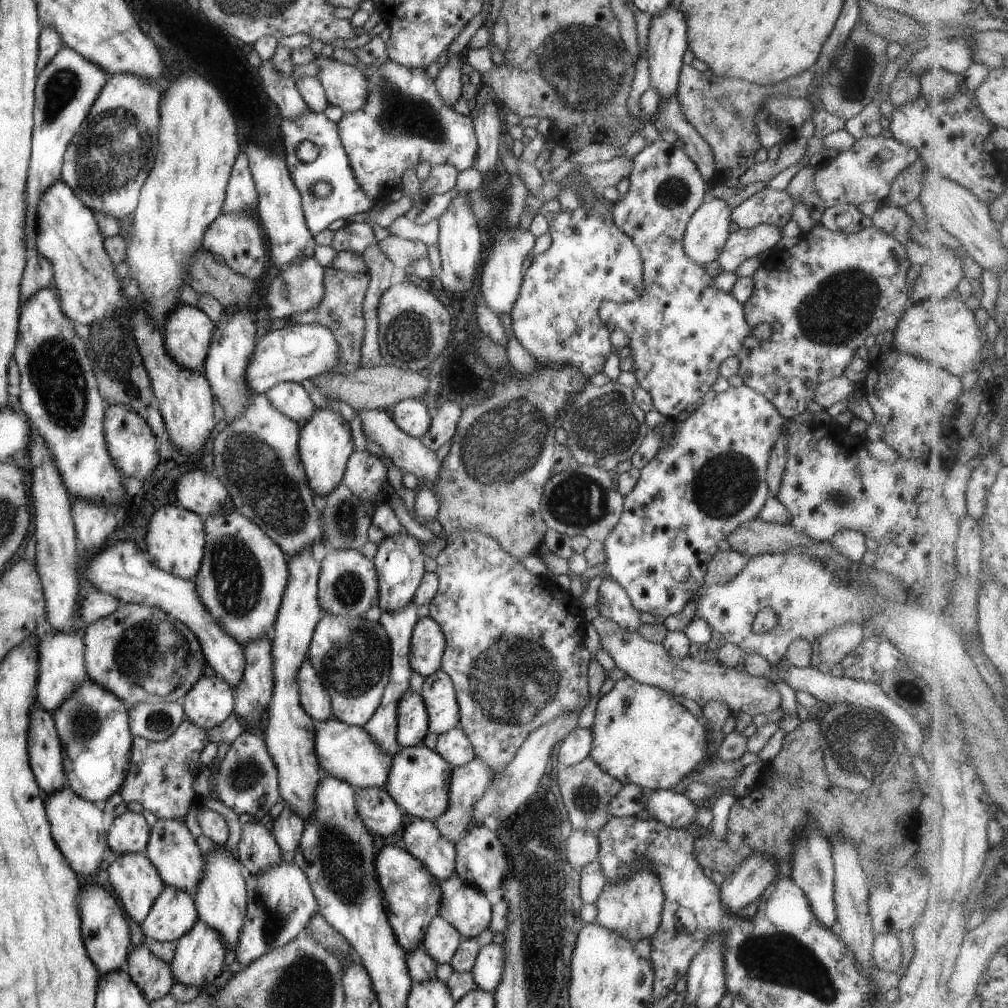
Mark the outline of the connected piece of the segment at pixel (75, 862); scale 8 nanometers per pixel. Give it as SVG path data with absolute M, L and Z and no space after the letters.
M68 786L56 790L54 794L44 795L46 816L50 822L52 836L66 857L70 868L82 879L82 876L92 876L102 864L104 852L108 848L107 830L104 826L103 805L78 796Z

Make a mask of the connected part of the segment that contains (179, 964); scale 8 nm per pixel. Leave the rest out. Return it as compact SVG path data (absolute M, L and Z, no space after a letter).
M197 920L192 930L187 931L177 940L176 954L169 965L175 982L200 988L200 986L204 987L205 984L210 985L212 980L220 975L222 968L230 959L231 957L226 956L226 952L224 952L224 944L220 934Z

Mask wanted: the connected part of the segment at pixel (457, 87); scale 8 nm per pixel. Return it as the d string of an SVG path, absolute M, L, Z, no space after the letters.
M460 54L450 57L446 64L438 72L434 84L440 94L440 98L446 102L446 106L453 107L461 96L462 76L462 60Z

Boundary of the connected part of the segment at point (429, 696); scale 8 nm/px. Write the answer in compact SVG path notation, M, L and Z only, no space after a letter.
M442 669L426 677L420 690L426 712L428 730L440 735L452 730L460 722L460 707L452 679Z

